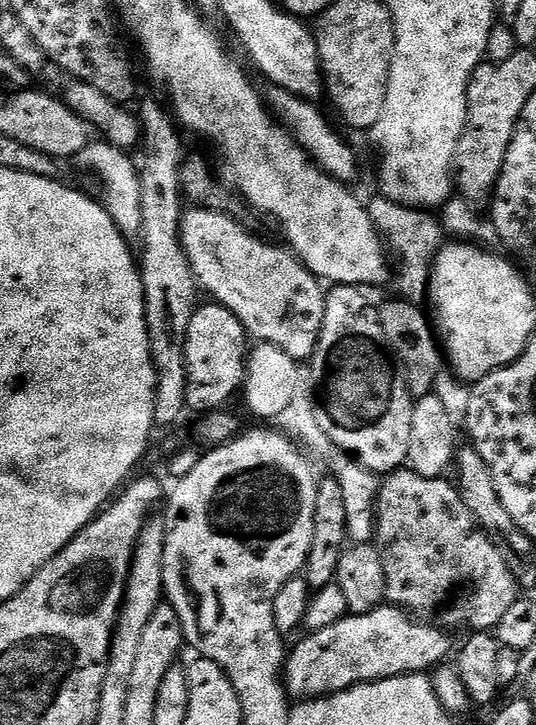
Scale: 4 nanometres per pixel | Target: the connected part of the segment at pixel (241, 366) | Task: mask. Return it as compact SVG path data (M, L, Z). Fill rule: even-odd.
M208 302L199 307L184 344L187 369L186 404L199 414L220 410L237 391L243 389L248 374L250 333L245 324L223 304Z

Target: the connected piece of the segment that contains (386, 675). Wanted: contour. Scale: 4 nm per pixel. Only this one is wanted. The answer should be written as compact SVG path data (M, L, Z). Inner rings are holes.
M383 604L374 611L350 614L332 626L321 628L293 652L291 649L286 660L286 680L294 692L296 687L300 698L323 698L347 692L358 684L422 674L445 661L450 652L447 636L445 631L418 621L403 608Z

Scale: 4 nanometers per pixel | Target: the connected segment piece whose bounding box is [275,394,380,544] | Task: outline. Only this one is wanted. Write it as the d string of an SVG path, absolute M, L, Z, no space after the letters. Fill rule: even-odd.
M307 394L297 398L290 406L282 410L281 414L276 416L275 423L279 429L286 431L289 435L297 436L297 439L306 448L308 446L314 452L313 457L318 462L320 460L328 468L327 473L339 481L342 492L347 498L347 533L349 539L356 544L369 543L376 532L373 502L380 488L379 477L375 473L369 472L368 469L363 469L359 461L356 461L332 439L332 423L330 422L329 412L324 408L323 397L318 394L316 396L312 394L306 396ZM370 501L372 501L372 506Z

